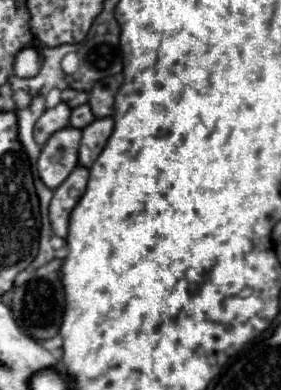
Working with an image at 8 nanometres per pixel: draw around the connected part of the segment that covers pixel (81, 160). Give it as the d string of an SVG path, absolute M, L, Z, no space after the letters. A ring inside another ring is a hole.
M98 118L94 120L88 128L82 130L82 140L80 140L80 150L78 150L78 164L84 168L90 168L98 154L102 152L106 140L110 138L114 128L112 118Z

